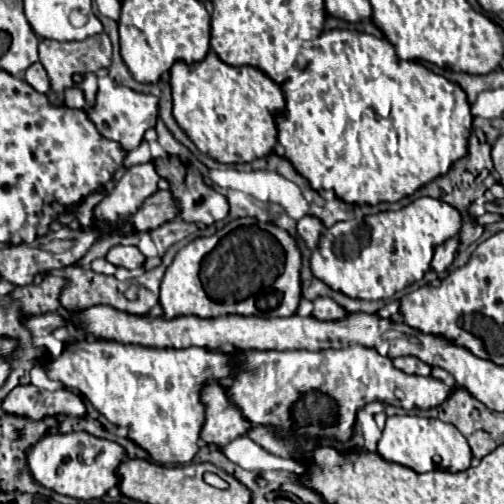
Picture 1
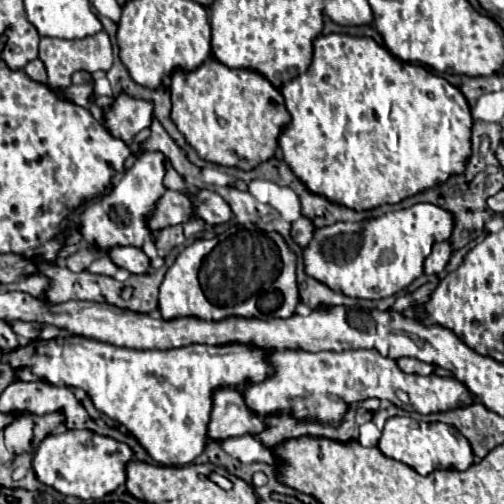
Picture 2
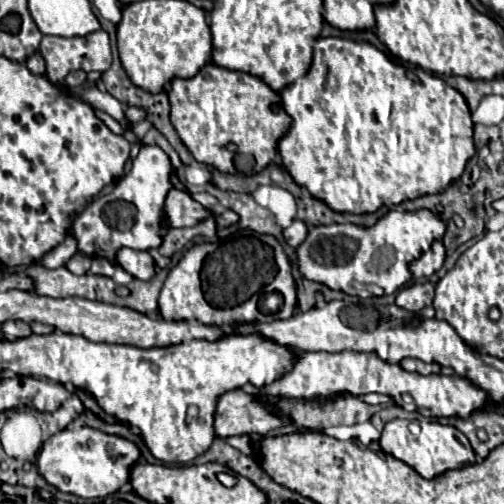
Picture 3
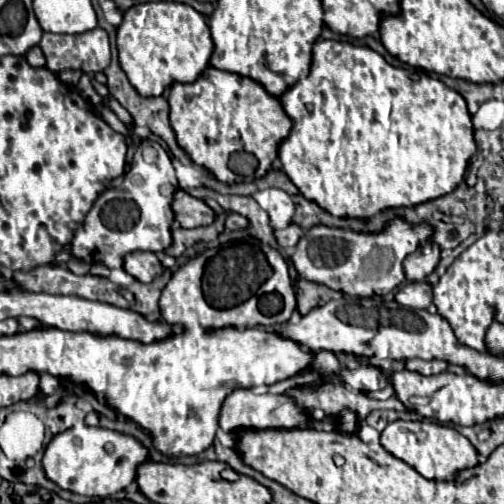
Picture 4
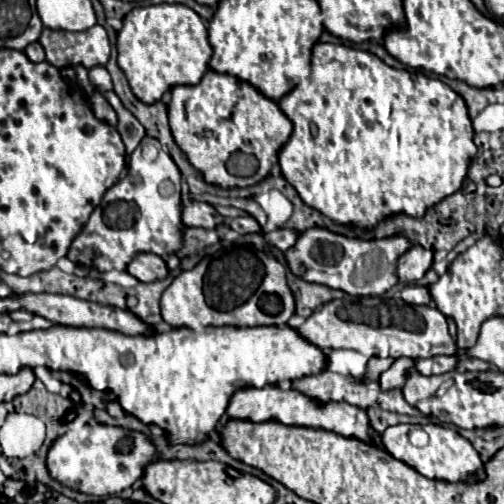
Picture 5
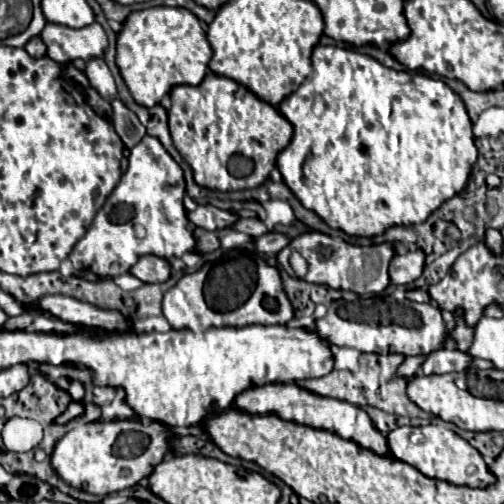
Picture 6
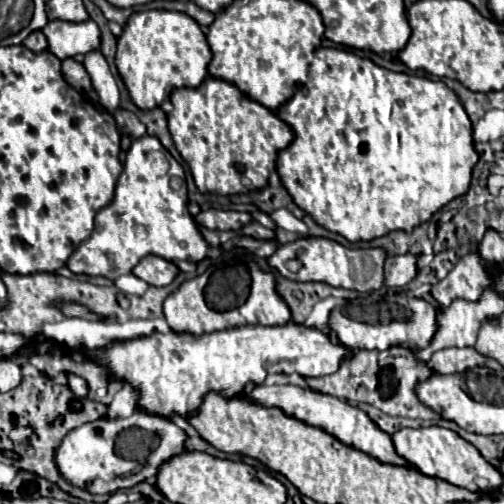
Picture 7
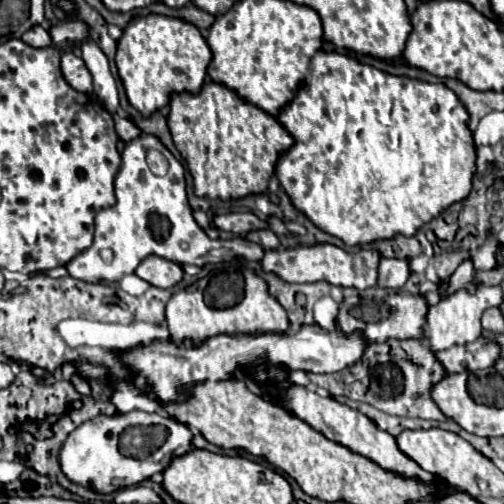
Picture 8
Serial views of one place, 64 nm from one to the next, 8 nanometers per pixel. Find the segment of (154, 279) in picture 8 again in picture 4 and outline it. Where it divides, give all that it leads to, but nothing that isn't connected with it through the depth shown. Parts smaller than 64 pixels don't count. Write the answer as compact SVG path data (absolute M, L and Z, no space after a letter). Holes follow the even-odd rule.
M132 252L124 260L124 270L140 282L152 282L164 272L160 260L154 252Z

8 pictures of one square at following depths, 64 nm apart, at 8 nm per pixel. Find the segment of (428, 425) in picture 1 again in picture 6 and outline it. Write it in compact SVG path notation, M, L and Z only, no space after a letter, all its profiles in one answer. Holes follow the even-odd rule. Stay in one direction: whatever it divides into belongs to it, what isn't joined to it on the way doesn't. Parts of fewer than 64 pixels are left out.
M436 424L422 427L398 427L388 434L388 446L390 446L390 452L394 458L414 466L428 478L446 480L450 484L470 486L470 488L486 488L496 482L496 476L490 472L490 468L482 460L480 452L448 428L442 428Z

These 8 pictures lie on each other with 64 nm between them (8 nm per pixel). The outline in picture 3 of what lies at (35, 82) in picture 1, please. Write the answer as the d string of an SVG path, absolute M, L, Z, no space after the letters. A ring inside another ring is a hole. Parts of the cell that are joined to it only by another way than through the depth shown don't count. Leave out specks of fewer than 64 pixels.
M34 52L34 54L26 60L26 66L28 66L34 74L44 74L44 68L46 68L44 58L40 56L40 52Z

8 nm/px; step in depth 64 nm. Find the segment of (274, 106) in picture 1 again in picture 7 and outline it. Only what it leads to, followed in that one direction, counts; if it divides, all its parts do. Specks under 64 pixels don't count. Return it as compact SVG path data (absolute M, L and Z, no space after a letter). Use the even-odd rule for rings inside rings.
M206 78L198 88L178 88L172 92L170 100L174 108L168 114L168 128L174 146L190 166L194 182L202 194L208 192L230 196L264 188L268 184L270 172L276 168L278 150L284 150L294 140L292 130L272 110L264 108L258 102L252 102L236 86L218 78Z

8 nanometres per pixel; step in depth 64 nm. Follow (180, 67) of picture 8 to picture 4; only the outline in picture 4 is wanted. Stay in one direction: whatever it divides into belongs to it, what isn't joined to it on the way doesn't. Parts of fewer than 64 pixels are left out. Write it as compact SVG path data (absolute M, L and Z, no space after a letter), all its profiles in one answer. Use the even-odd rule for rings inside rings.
M182 2L136 4L124 12L124 22L118 28L120 66L140 96L162 96L164 88L174 82L198 80L200 72L208 68L212 48L204 16Z

